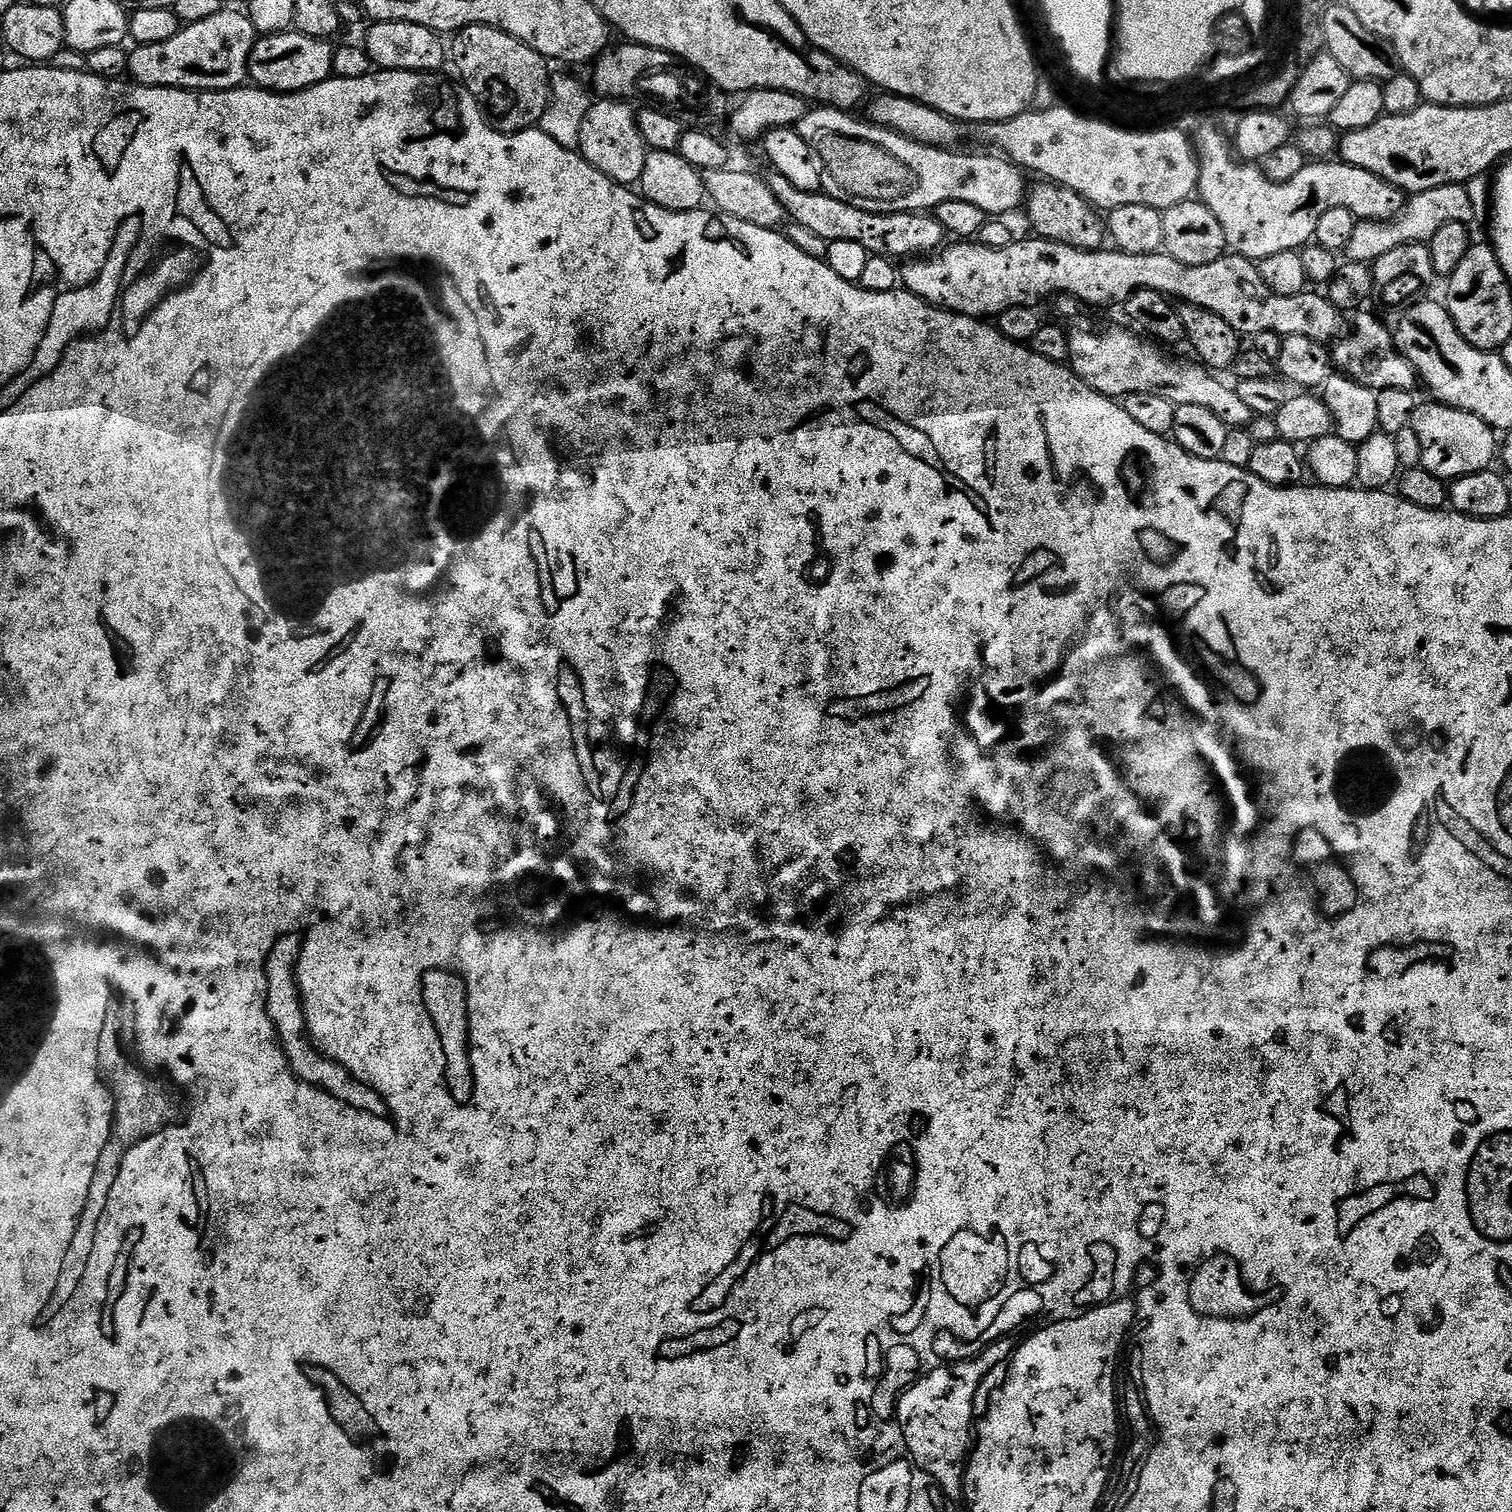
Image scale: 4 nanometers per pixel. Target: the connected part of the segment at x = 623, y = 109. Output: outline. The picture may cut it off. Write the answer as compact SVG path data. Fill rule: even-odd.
M600 98L589 103L586 118L582 118L582 138L578 151L586 158L586 162L590 162L590 166L594 166L594 170L606 174L606 178L610 178L615 184L636 186L639 185L642 178L642 169L646 166L646 158L650 150L646 146L642 134L638 134L634 108L620 98Z

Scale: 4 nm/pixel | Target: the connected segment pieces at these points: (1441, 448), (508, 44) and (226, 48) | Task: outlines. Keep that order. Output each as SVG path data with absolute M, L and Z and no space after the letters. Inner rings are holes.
M1439 402L1427 403L1417 403L1410 425L1422 445L1420 467L1430 470L1430 474L1445 482L1457 480L1466 474L1489 471L1498 456L1498 436L1492 427L1466 410Z
M486 25L466 26L454 36L450 56L456 59L463 87L476 99L492 127L499 132L524 132L539 125L552 93L549 61L518 38Z
M221 10L212 18L202 22L194 22L181 27L174 38L166 38L166 42L154 42L133 47L128 52L127 75L137 85L146 88L183 88L193 92L228 92L232 88L245 87L248 80L248 63L252 47L256 44L258 33L248 17L247 11L228 12Z

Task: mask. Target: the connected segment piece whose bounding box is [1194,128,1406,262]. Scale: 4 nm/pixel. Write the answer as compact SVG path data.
M1204 128L1194 136L1194 151L1196 163L1200 165L1199 199L1218 218L1229 249L1253 262L1270 258L1270 254L1303 248L1315 237L1318 222L1326 210L1350 210L1360 222L1387 222L1404 211L1406 196L1399 188L1370 174L1370 170L1358 170L1358 166L1332 158L1310 162L1290 182L1276 184L1264 176L1263 167L1241 162L1229 137L1227 140L1216 128Z

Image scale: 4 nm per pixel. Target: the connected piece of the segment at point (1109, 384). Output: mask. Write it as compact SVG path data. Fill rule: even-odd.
M1108 328L1105 332L1075 332L1069 335L1070 354L1068 364L1077 378L1086 382L1098 394L1113 398L1123 398L1130 394L1158 394L1158 398L1166 398L1171 404L1189 404L1190 406L1203 406L1205 410L1211 410L1218 414L1227 428L1247 428L1254 419L1252 411L1246 407L1236 393L1231 383L1219 380L1213 369L1205 368L1199 362L1188 360L1171 360L1167 351L1161 350L1155 343L1149 342L1143 335L1135 331L1127 332L1124 328Z

